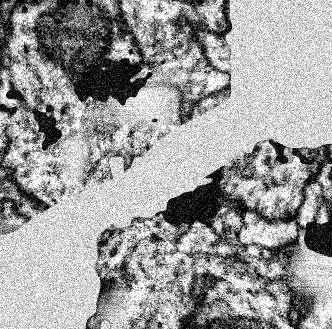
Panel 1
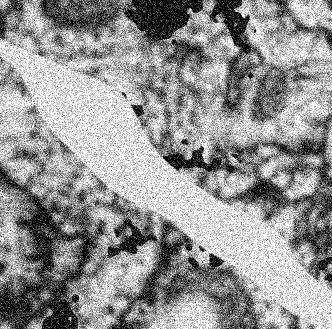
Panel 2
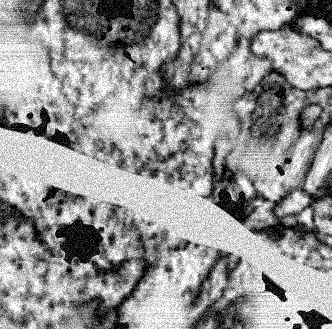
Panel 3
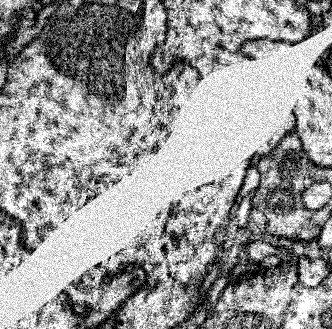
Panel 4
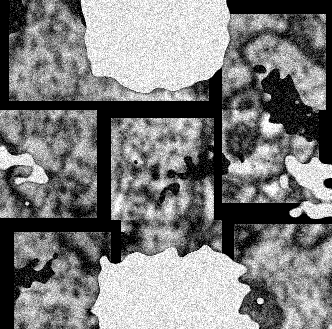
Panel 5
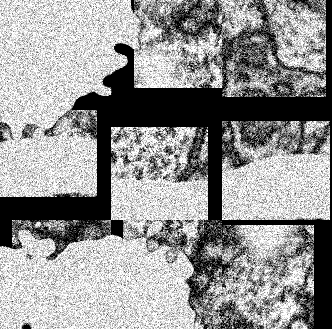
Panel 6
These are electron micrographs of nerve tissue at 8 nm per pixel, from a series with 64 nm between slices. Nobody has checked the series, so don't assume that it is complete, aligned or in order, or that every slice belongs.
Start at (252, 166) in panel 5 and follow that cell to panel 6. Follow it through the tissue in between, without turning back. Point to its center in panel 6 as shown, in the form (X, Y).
(261, 132)

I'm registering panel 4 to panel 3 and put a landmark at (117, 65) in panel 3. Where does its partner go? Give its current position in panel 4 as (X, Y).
(106, 124)

